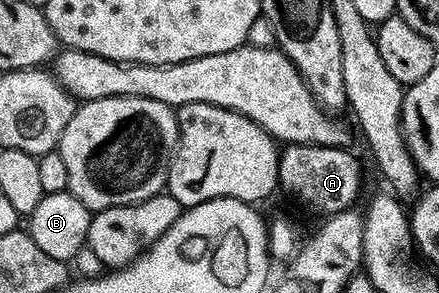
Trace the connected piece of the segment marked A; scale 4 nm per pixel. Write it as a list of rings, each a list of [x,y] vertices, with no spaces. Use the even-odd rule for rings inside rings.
[[[290,144],[280,152],[280,183],[298,203],[312,212],[321,212],[321,217],[336,216],[347,212],[360,196],[360,164],[348,153],[347,147],[331,148],[321,144]]]

